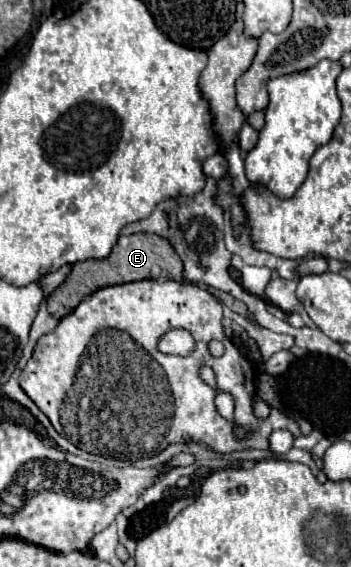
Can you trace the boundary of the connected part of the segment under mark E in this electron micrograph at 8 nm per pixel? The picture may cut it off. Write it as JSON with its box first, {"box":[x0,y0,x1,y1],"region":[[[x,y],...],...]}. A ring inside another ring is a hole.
{"box":[48,233,182,319],"region":[[[134,233],[128,237],[120,237],[118,243],[114,245],[114,251],[106,259],[88,259],[82,263],[76,263],[72,267],[72,273],[68,279],[48,295],[48,311],[56,317],[62,319],[70,315],[82,299],[92,295],[94,291],[110,285],[122,285],[130,281],[142,281],[142,279],[172,279],[172,281],[182,281],[182,259],[174,251],[168,239],[154,235],[154,233]]]}

